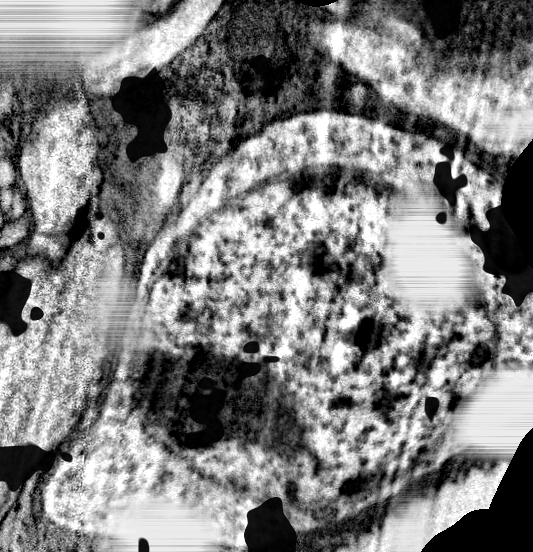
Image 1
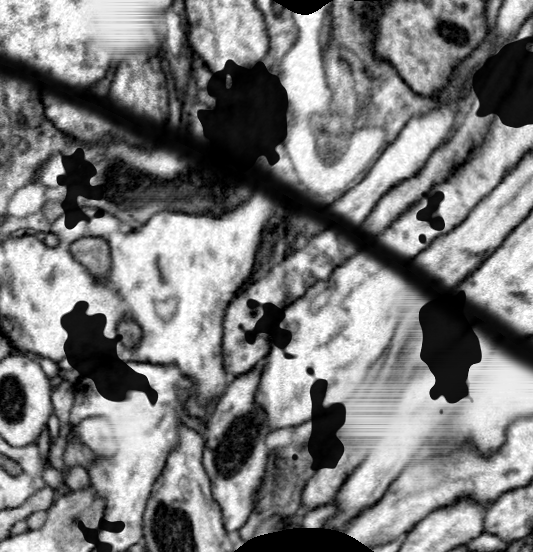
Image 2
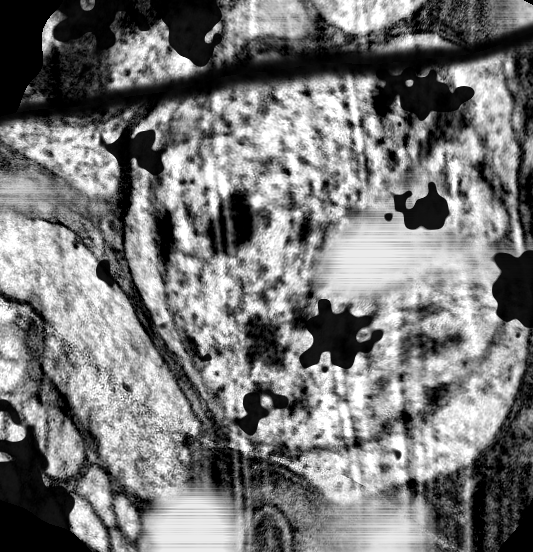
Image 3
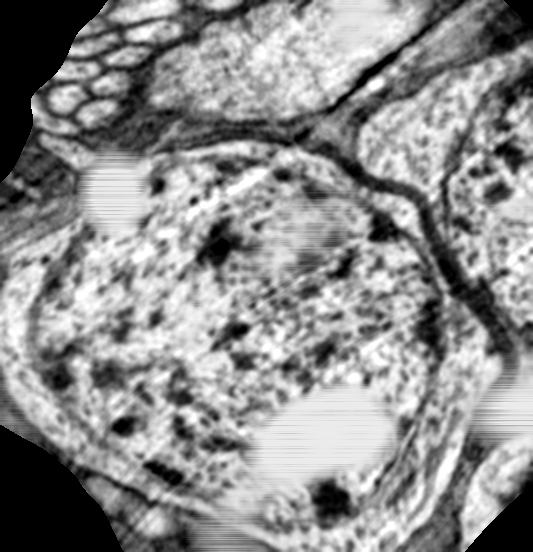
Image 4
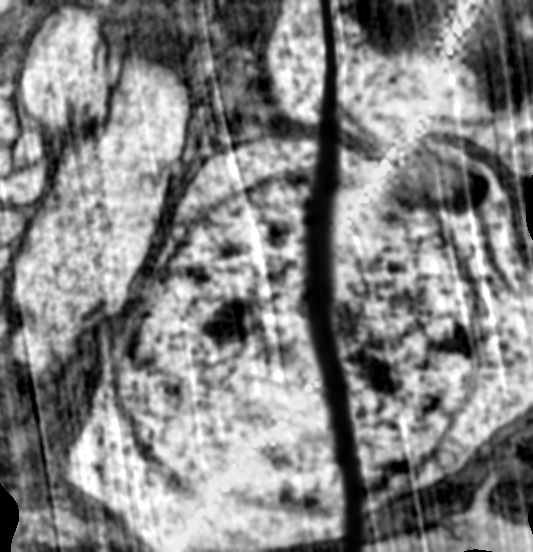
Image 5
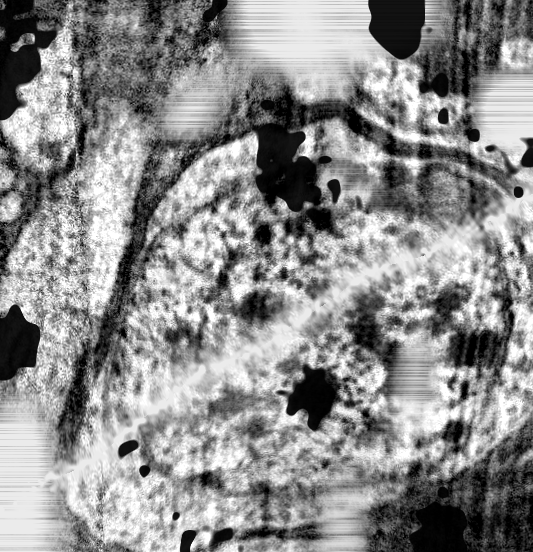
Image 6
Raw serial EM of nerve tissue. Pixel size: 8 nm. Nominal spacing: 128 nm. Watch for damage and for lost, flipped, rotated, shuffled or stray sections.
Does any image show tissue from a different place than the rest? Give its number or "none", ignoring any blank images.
2

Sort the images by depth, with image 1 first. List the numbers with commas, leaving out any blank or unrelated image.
1, 6, 5, 3, 4

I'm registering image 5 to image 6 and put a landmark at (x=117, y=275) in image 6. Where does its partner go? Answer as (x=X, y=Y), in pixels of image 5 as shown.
(x=141, y=270)

